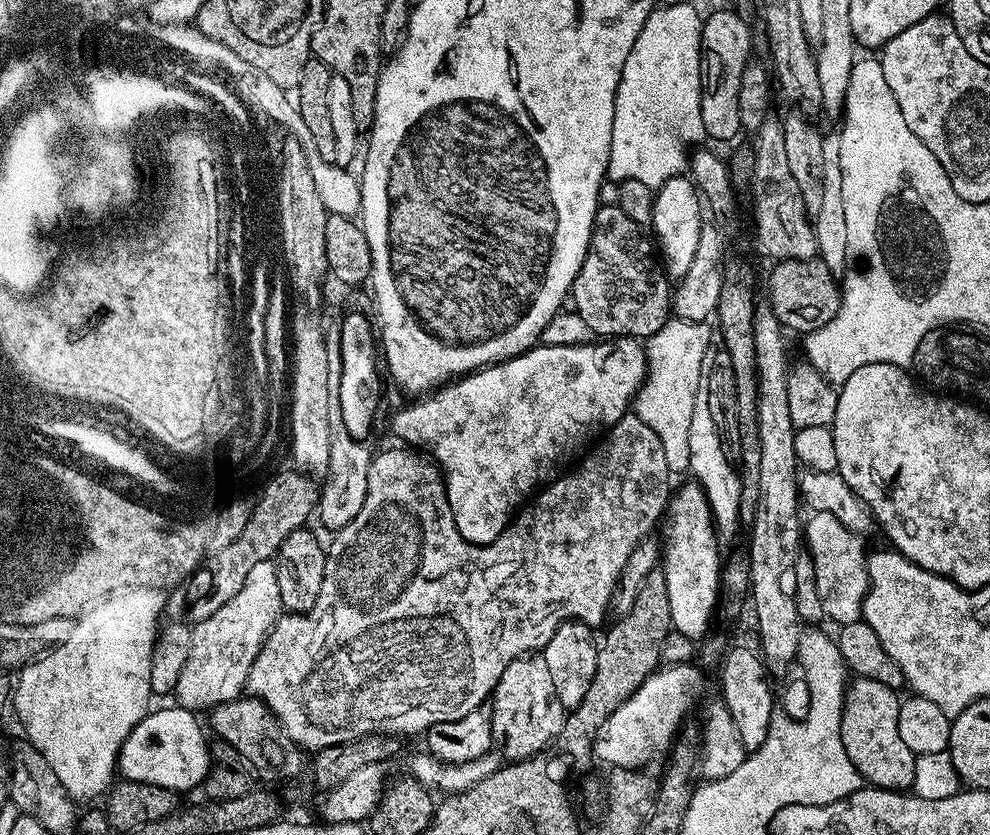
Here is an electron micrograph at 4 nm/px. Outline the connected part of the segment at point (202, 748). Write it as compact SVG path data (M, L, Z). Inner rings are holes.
M179 706L172 708L160 708L149 711L147 716L141 718L138 726L130 730L126 742L120 748L118 768L121 773L130 774L131 779L138 782L146 782L154 786L169 788L171 792L183 794L191 788L199 789L208 777L208 767L212 764L210 744L204 741L204 732L200 729L197 717L190 714L186 709Z

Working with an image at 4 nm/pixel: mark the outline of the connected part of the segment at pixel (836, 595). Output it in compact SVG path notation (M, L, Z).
M812 512L807 517L802 528L802 536L806 541L806 552L811 556L814 572L817 574L818 594L821 595L822 606L829 621L833 620L836 626L853 624L864 614L864 596L868 592L868 556L864 552L865 537L859 532L850 530L829 512Z

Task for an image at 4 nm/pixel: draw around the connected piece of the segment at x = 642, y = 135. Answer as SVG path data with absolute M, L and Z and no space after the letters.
M661 3L646 18L630 55L626 57L626 66L622 66L622 78L614 98L614 126L608 155L609 181L637 180L646 182L646 186L658 189L667 182L669 173L644 172L648 164L648 140L656 144L696 144L705 139L702 126L702 106L700 90L702 87L702 53L700 50L700 30L702 15L692 4Z

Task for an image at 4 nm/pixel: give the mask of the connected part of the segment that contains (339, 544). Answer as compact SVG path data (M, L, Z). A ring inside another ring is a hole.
M629 414L623 416L596 446L569 476L564 474L553 479L515 517L514 522L505 528L504 533L489 544L472 544L462 538L462 534L458 534L458 526L450 510L448 492L444 488L444 477L439 467L427 455L404 446L396 446L400 448L392 448L389 452L377 451L372 458L366 486L366 502L362 502L362 510L358 510L354 522L333 535L336 537L333 538L332 545L327 545L326 566L318 602L314 602L309 612L281 615L272 625L264 639L264 645L260 647L258 658L254 658L254 666L250 666L247 691L275 714L284 733L302 750L319 750L326 746L345 744L375 732L407 738L415 732L427 733L428 728L438 722L454 722L485 707L486 701L496 691L506 666L510 666L510 662L520 656L539 653L554 638L561 624L569 620L579 620L589 626L597 626L596 624L603 622L608 608L610 612L620 575L630 554L634 554L634 550L643 540L649 539L651 532L648 531L655 526L659 516L661 519L665 515L670 499L670 473L666 466L666 450L662 450L658 434L654 434L654 430L650 430L650 426L642 422L642 418Z

